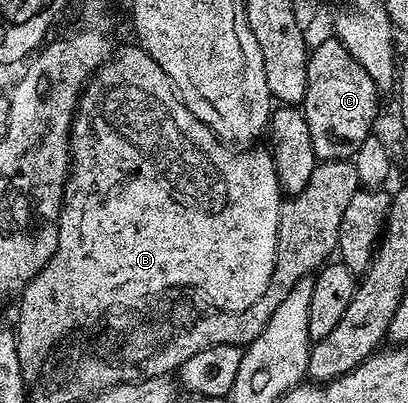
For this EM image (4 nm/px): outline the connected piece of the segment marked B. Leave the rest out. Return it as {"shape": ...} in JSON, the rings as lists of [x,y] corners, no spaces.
{"shape":[[[136,44],[129,45],[112,54],[109,60],[90,77],[81,90],[81,100],[77,102],[77,112],[73,115],[73,129],[69,132],[69,156],[71,164],[69,177],[65,180],[65,197],[61,200],[61,218],[57,224],[57,246],[51,258],[31,279],[31,283],[20,294],[21,306],[17,309],[17,350],[19,367],[26,382],[37,380],[46,361],[54,349],[70,335],[76,334],[80,325],[85,325],[96,313],[113,309],[116,305],[133,305],[136,301],[145,301],[156,293],[161,293],[165,285],[194,285],[209,296],[208,304],[224,313],[242,313],[251,307],[267,291],[275,267],[277,254],[277,232],[281,218],[283,194],[275,171],[273,154],[268,148],[249,147],[238,151],[221,141],[199,119],[189,114],[180,96],[169,83],[169,76],[147,55],[147,51]]]}

